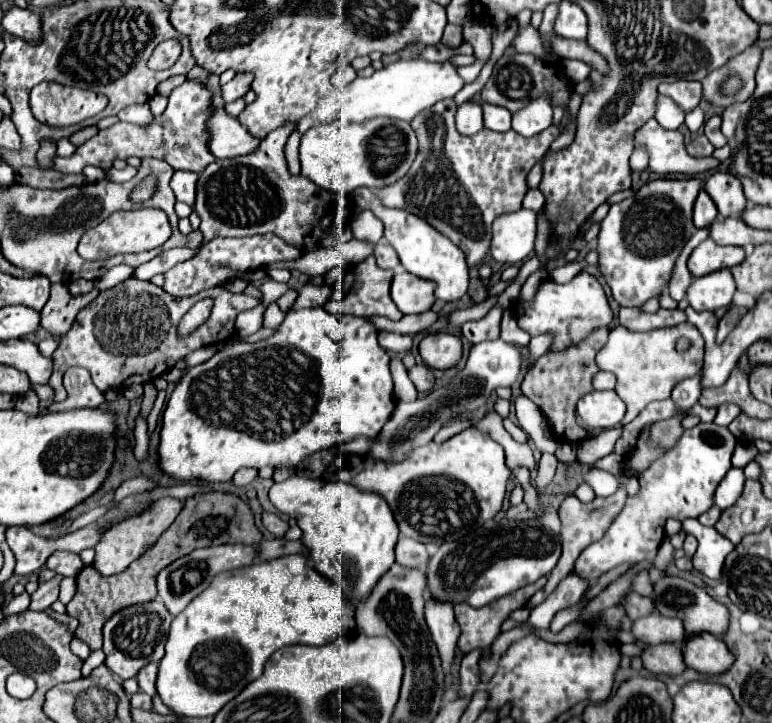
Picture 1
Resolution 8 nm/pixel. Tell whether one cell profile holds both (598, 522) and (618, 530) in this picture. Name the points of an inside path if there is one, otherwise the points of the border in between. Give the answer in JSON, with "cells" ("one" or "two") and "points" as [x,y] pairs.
{"cells":"two","points":[[587,548],[590,544],[597,542],[604,536],[611,521],[614,520],[617,513],[620,513],[621,507],[624,507],[625,503]]}

